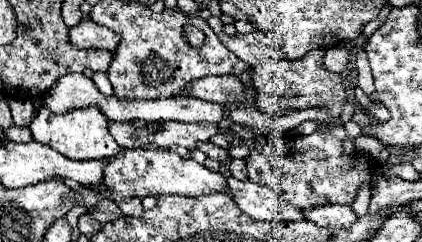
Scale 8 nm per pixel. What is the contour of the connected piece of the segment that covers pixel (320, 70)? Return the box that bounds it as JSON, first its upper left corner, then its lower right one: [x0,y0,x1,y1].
[208,17,346,117]

